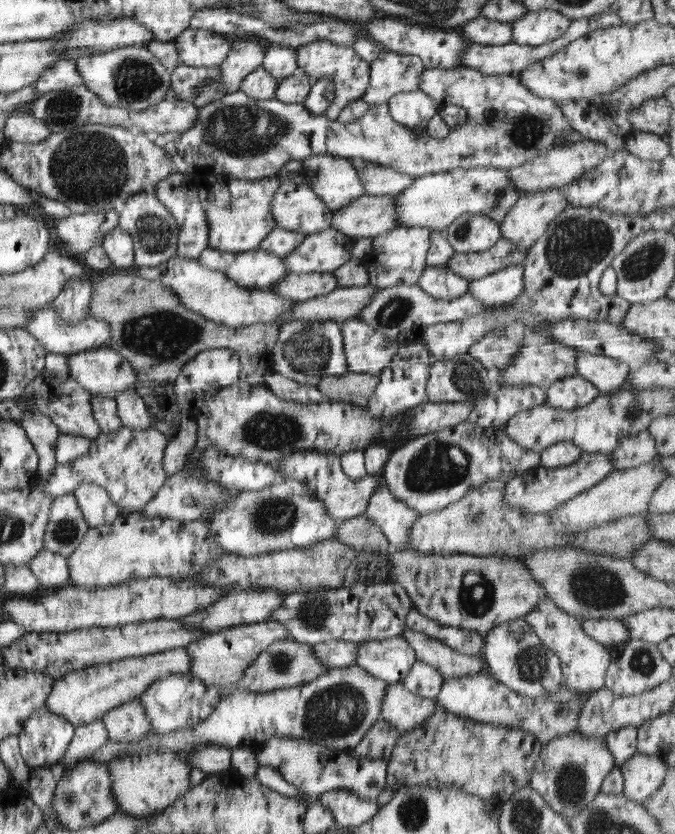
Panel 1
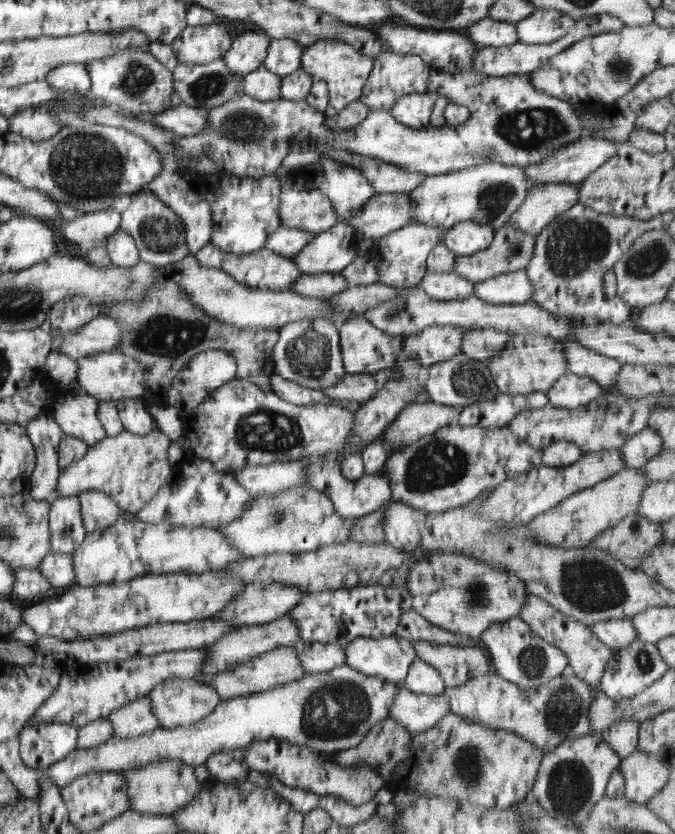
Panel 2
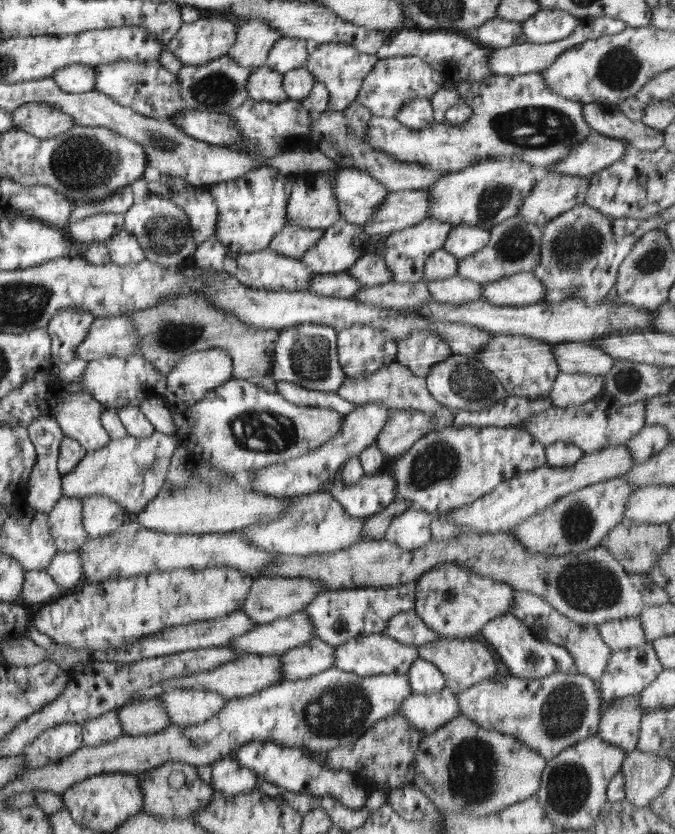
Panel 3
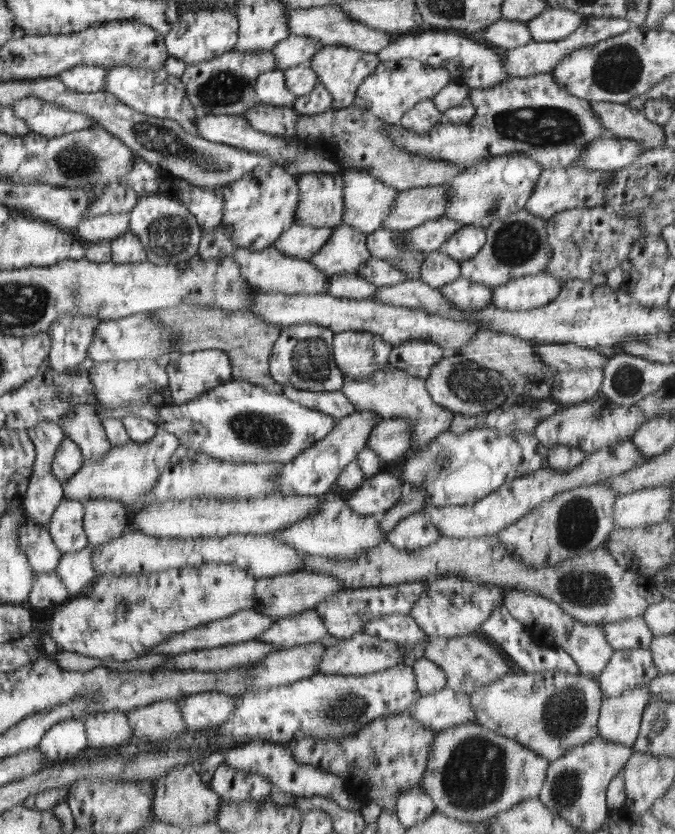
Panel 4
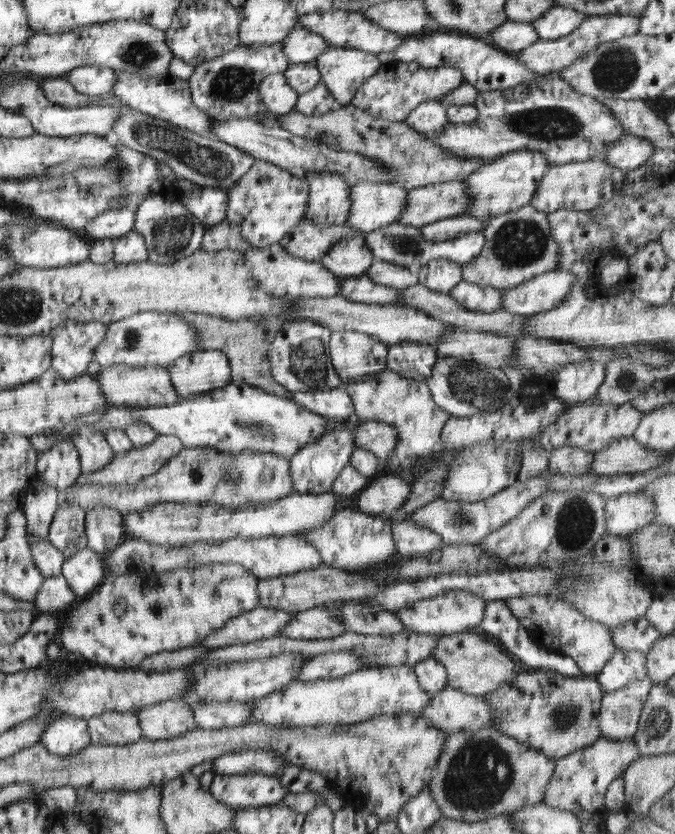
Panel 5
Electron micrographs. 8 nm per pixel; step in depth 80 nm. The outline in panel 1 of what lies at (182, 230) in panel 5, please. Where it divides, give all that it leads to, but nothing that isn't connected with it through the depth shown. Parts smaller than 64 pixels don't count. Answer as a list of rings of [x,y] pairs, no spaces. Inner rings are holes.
[[[139,191],[125,199],[118,213],[118,227],[127,232],[133,245],[133,265],[153,267],[175,257],[178,228],[169,211],[157,200],[153,191]]]

